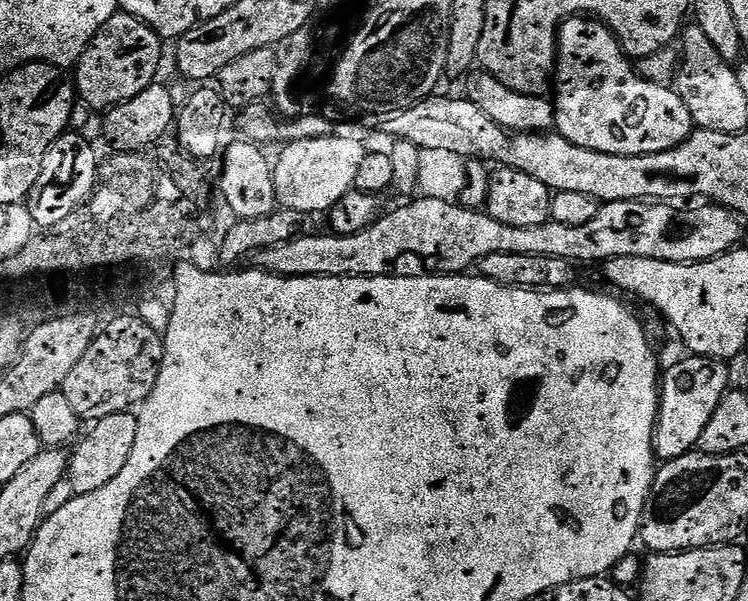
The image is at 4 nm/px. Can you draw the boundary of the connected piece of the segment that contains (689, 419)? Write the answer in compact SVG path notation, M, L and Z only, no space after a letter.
M685 355L685 360L680 360L672 369L665 371L660 385L660 415L656 422L656 458L657 461L673 460L686 455L699 445L702 438L702 430L706 430L706 422L714 418L714 410L718 410L718 404L730 391L728 384L732 376L728 373L729 365L722 360L715 360L709 356Z

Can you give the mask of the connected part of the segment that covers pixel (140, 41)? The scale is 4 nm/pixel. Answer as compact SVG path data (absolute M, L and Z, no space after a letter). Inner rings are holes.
M120 10L94 34L86 46L82 58L74 66L74 83L79 99L92 108L107 110L134 98L151 84L157 83L160 72L160 59L164 56L165 45L160 36L142 23L136 16Z

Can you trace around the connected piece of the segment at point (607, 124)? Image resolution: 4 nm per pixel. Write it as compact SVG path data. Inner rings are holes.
M584 14L569 16L560 26L556 37L554 92L555 88L555 131L574 146L582 146L586 150L619 156L658 154L678 146L694 131L690 110L686 108L686 102L682 102L675 87L644 80L624 52L616 33L603 20L589 18Z

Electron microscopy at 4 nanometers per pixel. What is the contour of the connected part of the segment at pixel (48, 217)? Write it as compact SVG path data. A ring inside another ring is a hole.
M65 131L64 135L52 143L42 162L38 182L34 182L34 186L28 192L26 216L37 229L47 230L58 226L58 222L67 220L77 209L87 205L92 193L96 190L98 179L96 152L86 137L72 131Z

